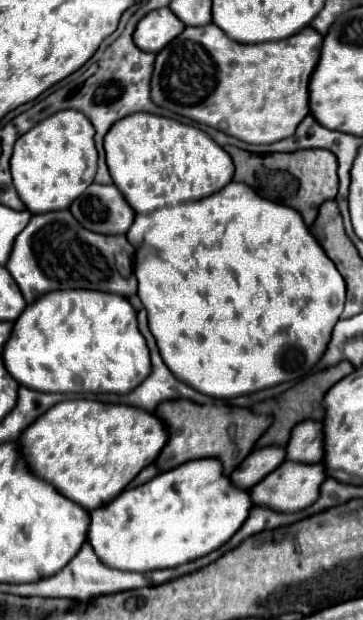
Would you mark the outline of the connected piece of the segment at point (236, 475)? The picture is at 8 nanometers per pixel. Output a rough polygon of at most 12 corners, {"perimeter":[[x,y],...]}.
{"perimeter":[[285,448],[253,450],[231,474],[251,490],[261,478],[285,462]]}

